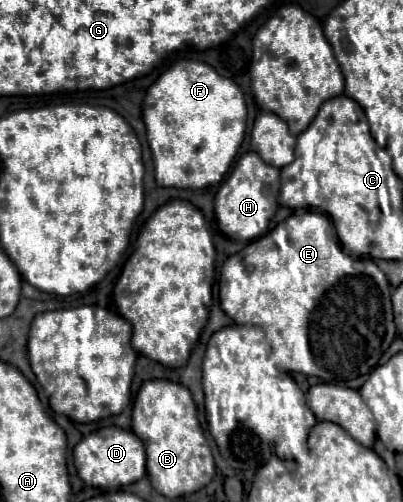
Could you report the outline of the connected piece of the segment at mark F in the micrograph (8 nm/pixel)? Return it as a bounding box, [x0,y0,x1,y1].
[143,59,247,189]

